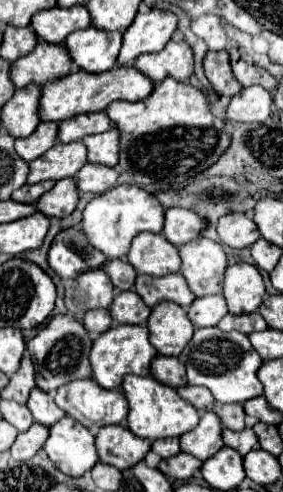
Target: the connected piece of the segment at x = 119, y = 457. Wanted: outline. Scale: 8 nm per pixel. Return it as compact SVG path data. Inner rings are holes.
M103 426L95 436L99 462L115 466L117 470L133 468L151 450L151 442L137 438L125 426Z

